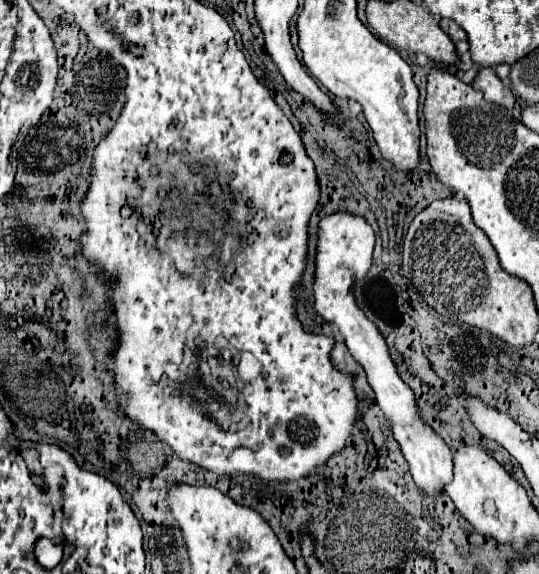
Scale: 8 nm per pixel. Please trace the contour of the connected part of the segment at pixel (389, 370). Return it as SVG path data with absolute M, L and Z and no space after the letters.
M334 213L320 221L318 255L316 255L316 283L314 283L316 305L314 307L326 321L334 323L338 327L338 331L342 333L352 357L364 367L364 371L368 375L368 383L372 385L372 389L376 393L376 401L378 401L380 409L384 411L384 415L390 421L398 421L398 425L416 425L418 421L424 423L422 411L414 399L414 391L400 379L384 335L366 317L366 313L358 307L356 297L352 293L356 275L366 275L370 271L374 241L376 241L374 229L358 215Z

